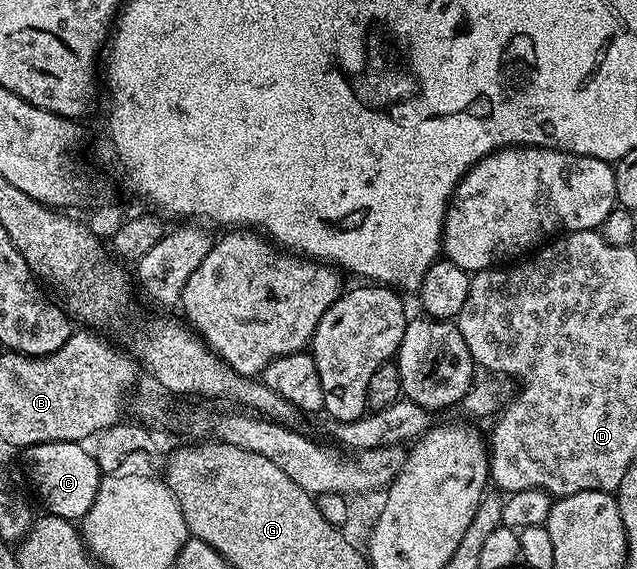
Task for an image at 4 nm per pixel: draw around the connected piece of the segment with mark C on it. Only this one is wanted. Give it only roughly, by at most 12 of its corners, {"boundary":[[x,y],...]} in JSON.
{"boundary":[[81,442],[25,447],[49,513],[80,520],[100,481]]}

